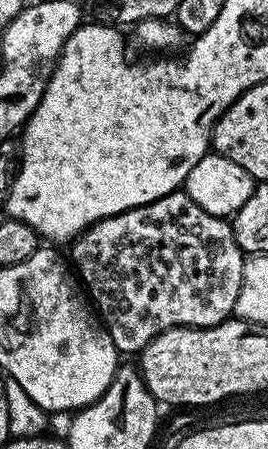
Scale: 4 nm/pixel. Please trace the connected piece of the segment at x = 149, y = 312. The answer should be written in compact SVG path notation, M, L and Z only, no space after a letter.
M182 189L124 214L94 222L70 243L69 249L74 273L120 355L138 355L166 330L178 326L216 326L235 313L245 261L243 250L235 239L235 227L228 219L213 216L205 212L205 208L193 204Z

